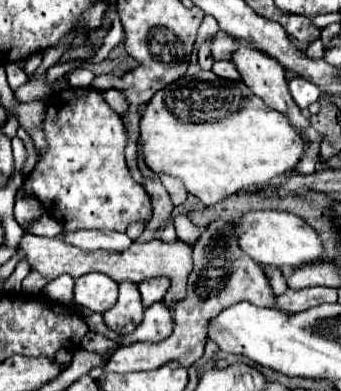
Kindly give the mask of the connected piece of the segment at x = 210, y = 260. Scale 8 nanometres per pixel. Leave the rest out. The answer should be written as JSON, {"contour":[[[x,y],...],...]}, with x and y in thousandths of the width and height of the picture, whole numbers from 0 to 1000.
{"contour":[[[622,565],[610,581],[598,581],[592,601],[563,632],[563,662],[569,688],[551,708],[551,739],[545,760],[516,775],[516,826],[510,847],[493,867],[469,877],[393,877],[375,887],[346,887],[334,908],[305,934],[299,959],[317,954],[387,954],[387,949],[434,949],[463,944],[493,923],[528,923],[540,939],[557,939],[598,908],[598,877],[604,877],[604,831],[622,811],[633,811],[651,790],[698,775],[698,770],[733,770],[757,785],[809,785],[809,754],[786,724],[786,708],[774,703],[774,688],[762,673],[739,668],[698,627],[692,606],[692,575],[669,565]]]}

